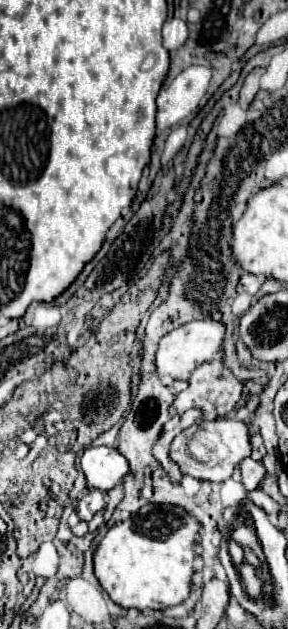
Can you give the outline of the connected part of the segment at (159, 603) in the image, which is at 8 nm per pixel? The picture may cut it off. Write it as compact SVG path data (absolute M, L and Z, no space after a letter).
M146 504L126 522L118 522L112 528L108 528L106 536L98 542L94 550L94 576L102 584L102 588L108 592L112 602L116 602L122 608L136 608L136 610L164 610L170 606L176 606L184 602L190 594L192 574L194 574L194 558L196 552L192 546L198 542L200 524L178 506L168 504Z

